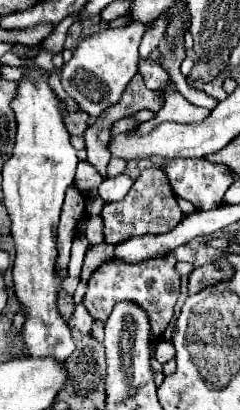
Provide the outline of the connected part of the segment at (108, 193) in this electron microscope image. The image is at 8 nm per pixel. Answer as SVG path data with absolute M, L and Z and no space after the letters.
M118 175L118 177L112 177L112 179L104 179L102 185L98 187L98 195L110 203L110 201L120 201L124 199L126 191L132 187L132 179L130 177L124 177L124 175Z

